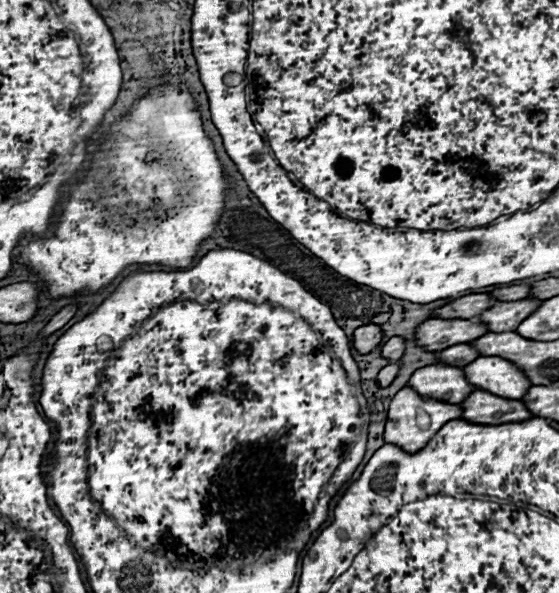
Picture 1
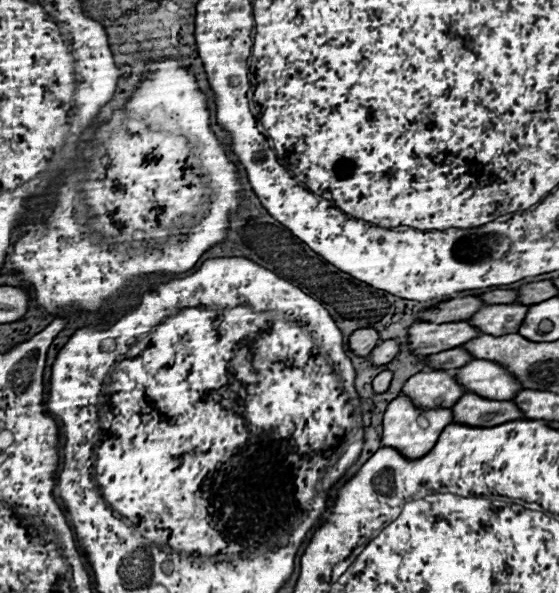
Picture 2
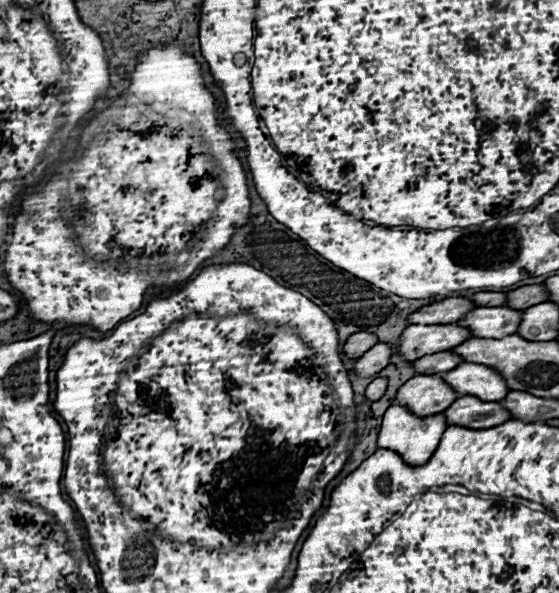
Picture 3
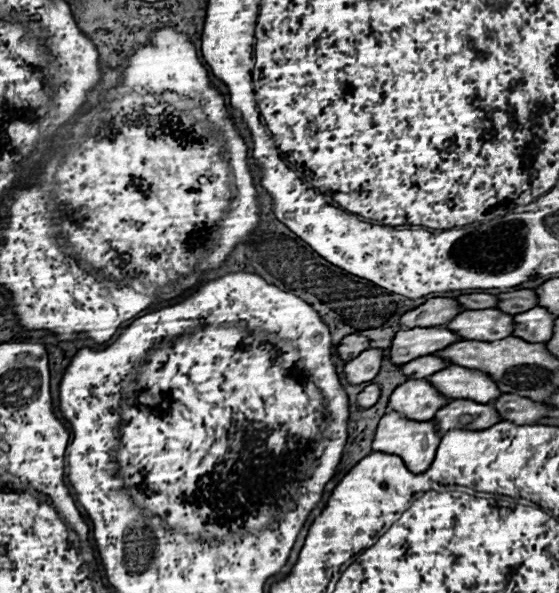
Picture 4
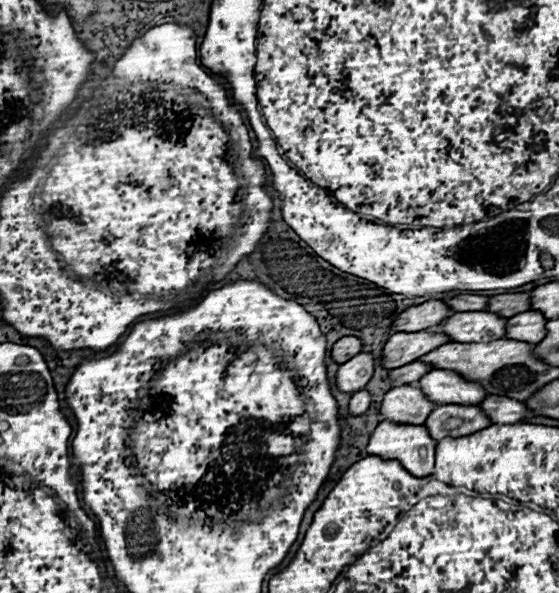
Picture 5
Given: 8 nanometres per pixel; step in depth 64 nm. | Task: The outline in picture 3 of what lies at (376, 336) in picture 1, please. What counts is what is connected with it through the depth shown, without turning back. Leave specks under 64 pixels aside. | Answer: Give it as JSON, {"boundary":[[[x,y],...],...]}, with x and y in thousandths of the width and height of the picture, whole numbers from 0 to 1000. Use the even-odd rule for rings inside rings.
{"boundary":[[[637,560],[630,567],[623,567],[623,573],[612,583],[612,594],[619,597],[619,604],[644,604],[651,594],[658,594],[669,580],[673,580],[673,567],[658,563],[658,560]]]}

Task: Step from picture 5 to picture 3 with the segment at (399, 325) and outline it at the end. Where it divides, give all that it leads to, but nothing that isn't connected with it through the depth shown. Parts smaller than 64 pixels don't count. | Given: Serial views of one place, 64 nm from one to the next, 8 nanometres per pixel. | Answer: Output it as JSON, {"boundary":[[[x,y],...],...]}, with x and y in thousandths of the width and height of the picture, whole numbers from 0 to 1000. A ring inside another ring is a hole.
{"boundary":[[[794,503],[737,526],[730,533],[730,546],[809,546],[841,523],[848,523],[848,513],[834,503]]]}

